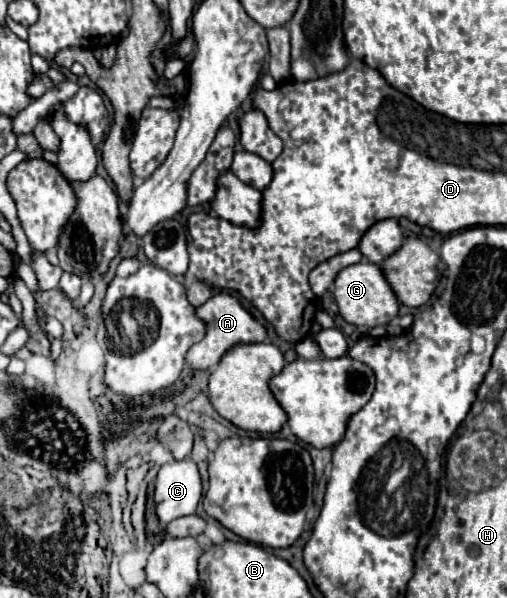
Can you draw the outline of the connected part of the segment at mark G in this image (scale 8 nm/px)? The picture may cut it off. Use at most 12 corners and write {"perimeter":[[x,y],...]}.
{"perimeter":[[358,262],[334,280],[340,316],[386,326],[398,300],[380,266]]}

